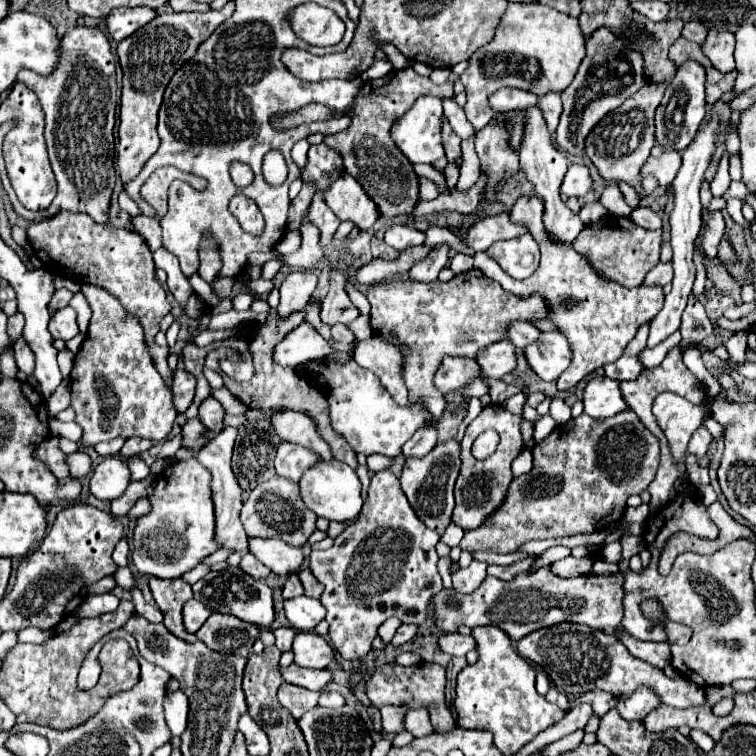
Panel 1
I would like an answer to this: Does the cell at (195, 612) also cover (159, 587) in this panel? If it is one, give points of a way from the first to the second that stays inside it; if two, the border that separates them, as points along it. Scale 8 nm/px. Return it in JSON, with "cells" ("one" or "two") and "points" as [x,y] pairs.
{"cells":"two","points":[[193,597],[191,600],[188,600],[184,604],[183,623],[186,627],[186,630],[189,633],[195,634]]}

